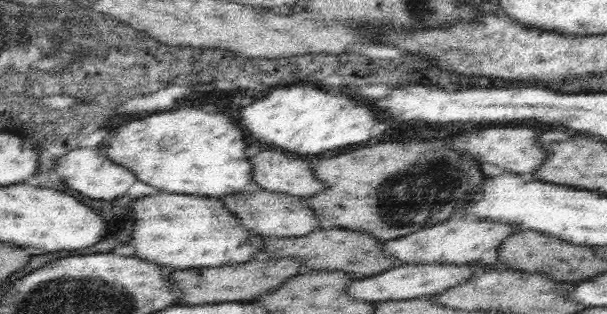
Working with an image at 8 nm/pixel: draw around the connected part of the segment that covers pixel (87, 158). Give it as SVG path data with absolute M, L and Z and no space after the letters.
M96 147L75 148L75 150L67 152L65 156L61 156L57 160L57 164L53 166L53 172L55 172L55 176L59 176L59 180L63 180L69 190L79 192L81 196L85 196L89 200L99 200L99 202L103 202L103 200L111 202L115 198L121 198L135 184L135 178L129 174L129 170L113 166L113 162L103 160Z

